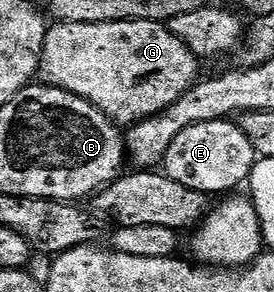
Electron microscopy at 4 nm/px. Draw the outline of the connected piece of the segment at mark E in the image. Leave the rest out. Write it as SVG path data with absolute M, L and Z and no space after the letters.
M234 121L202 122L185 128L185 132L169 144L161 170L168 178L177 180L177 184L185 184L185 188L193 188L208 196L227 196L250 179L256 161L257 155L253 144L249 144L249 136L245 136Z

